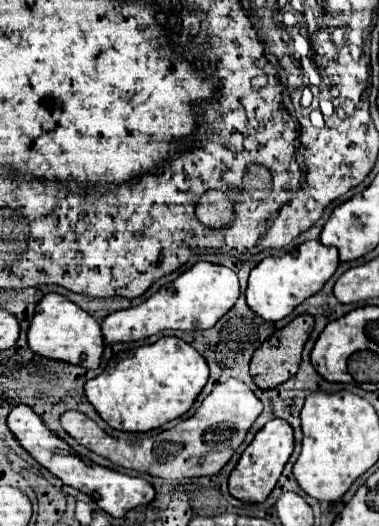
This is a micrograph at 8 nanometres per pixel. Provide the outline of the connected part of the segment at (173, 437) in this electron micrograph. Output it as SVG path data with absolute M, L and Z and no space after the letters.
M228 380L218 384L188 420L178 422L174 428L164 430L156 436L146 438L142 444L128 444L126 440L118 440L102 432L90 418L82 412L68 410L60 416L62 428L84 448L108 458L116 466L146 472L150 476L180 480L180 478L196 478L196 476L212 476L218 474L238 446L244 442L250 426L262 412L262 402L254 396L254 392L240 380Z

